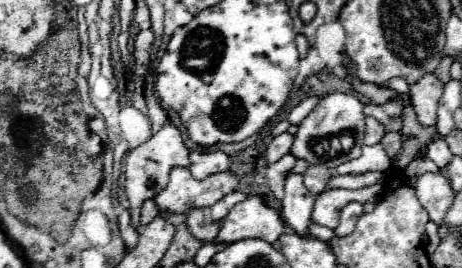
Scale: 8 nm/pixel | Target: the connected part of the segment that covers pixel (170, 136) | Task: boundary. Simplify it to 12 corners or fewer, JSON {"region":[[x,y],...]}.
{"region":[[168,122],[130,150],[126,196],[140,228],[154,198],[174,166],[188,166],[182,132]]}

